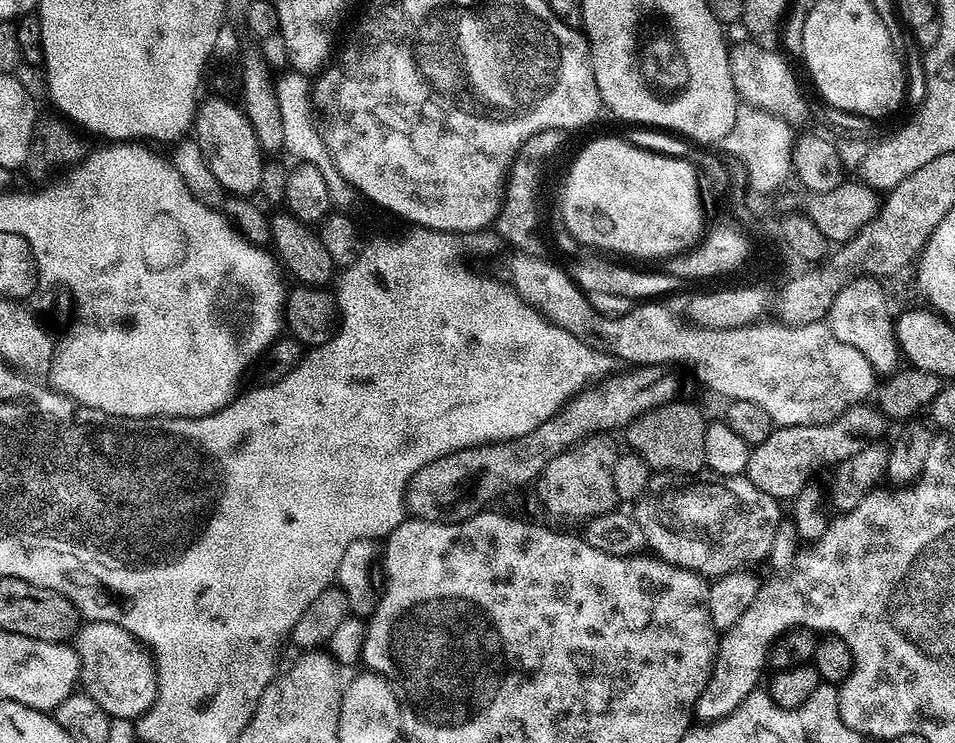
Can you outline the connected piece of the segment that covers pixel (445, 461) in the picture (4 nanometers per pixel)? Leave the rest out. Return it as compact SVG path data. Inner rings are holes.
M660 366L635 367L633 370L628 370L628 373L609 392L604 392L601 396L592 396L589 400L577 399L545 424L539 424L530 434L522 434L513 440L500 440L497 444L479 444L473 448L463 448L422 466L422 470L414 473L406 485L403 503L407 511L421 520L437 520L443 524L456 524L459 520L468 520L471 516L477 516L489 506L495 505L492 503L499 496L504 496L515 488L524 488L528 483L529 487L539 480L542 470L546 470L546 466L554 462L558 454L562 454L573 444L578 444L593 434L611 433L611 428L623 429L643 412L649 412L660 404L669 403L675 397L672 395L676 392L676 384L664 372L667 371Z

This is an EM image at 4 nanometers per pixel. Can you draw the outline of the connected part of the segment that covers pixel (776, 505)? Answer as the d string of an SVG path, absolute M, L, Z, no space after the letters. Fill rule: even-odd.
M747 479L716 483L720 484L696 484L693 488L682 489L677 496L660 496L653 504L641 503L640 512L638 511L647 547L653 548L651 551L667 564L677 564L678 567L698 572L705 578L717 578L731 572L748 570L759 560L767 561L782 523L781 501L763 493Z

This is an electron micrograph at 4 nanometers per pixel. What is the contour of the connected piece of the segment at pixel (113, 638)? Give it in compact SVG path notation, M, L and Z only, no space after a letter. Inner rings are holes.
M93 620L85 623L74 638L80 656L80 676L83 691L88 693L110 717L137 721L151 710L159 693L156 681L156 660L146 645L114 622Z

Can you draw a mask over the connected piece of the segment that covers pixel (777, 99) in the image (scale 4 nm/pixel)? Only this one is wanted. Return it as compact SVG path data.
M733 43L730 55L734 86L743 103L764 108L770 114L784 119L788 125L804 124L808 120L808 100L804 97L804 92L800 89L791 66L787 64L788 60L779 51L777 52L771 52L768 48L759 48L756 44Z

